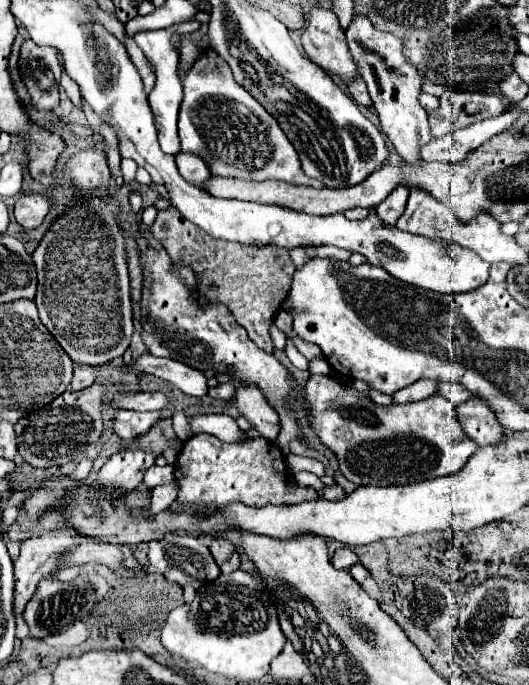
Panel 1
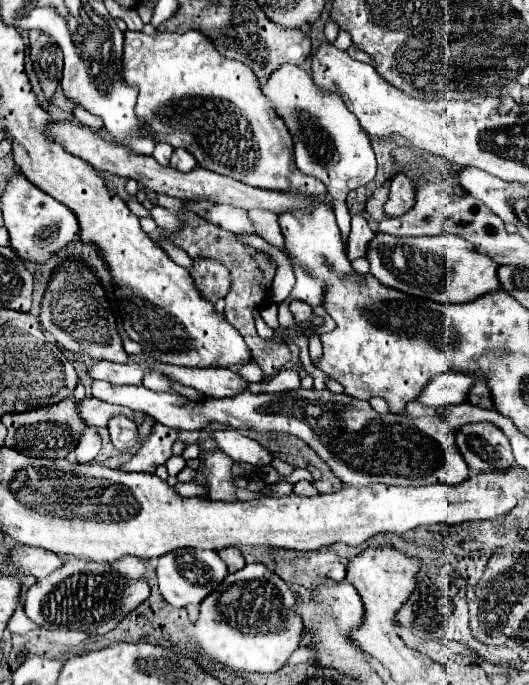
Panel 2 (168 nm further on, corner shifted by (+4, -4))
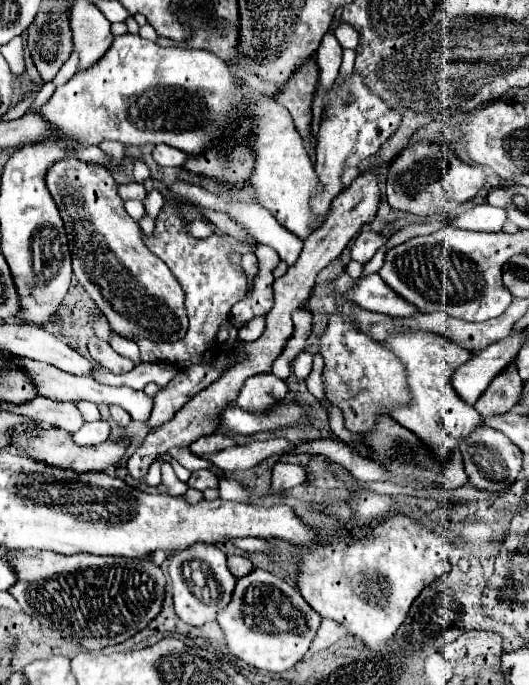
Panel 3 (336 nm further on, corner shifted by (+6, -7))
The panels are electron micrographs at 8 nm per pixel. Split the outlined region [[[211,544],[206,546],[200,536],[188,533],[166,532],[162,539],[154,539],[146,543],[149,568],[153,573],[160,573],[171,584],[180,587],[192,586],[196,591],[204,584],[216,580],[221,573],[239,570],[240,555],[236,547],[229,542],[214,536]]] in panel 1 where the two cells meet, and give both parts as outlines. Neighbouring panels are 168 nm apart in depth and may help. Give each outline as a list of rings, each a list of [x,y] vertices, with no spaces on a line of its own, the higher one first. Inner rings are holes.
[[[166,532],[162,539],[154,539],[146,543],[149,568],[153,573],[160,573],[171,584],[180,587],[192,586],[196,591],[211,583],[221,575],[221,568],[210,553],[209,545],[206,546],[200,536],[188,533]]]
[[[214,536],[209,545],[210,553],[216,561],[216,565],[221,568],[221,573],[230,573],[239,570],[240,555],[236,547],[229,542]]]

